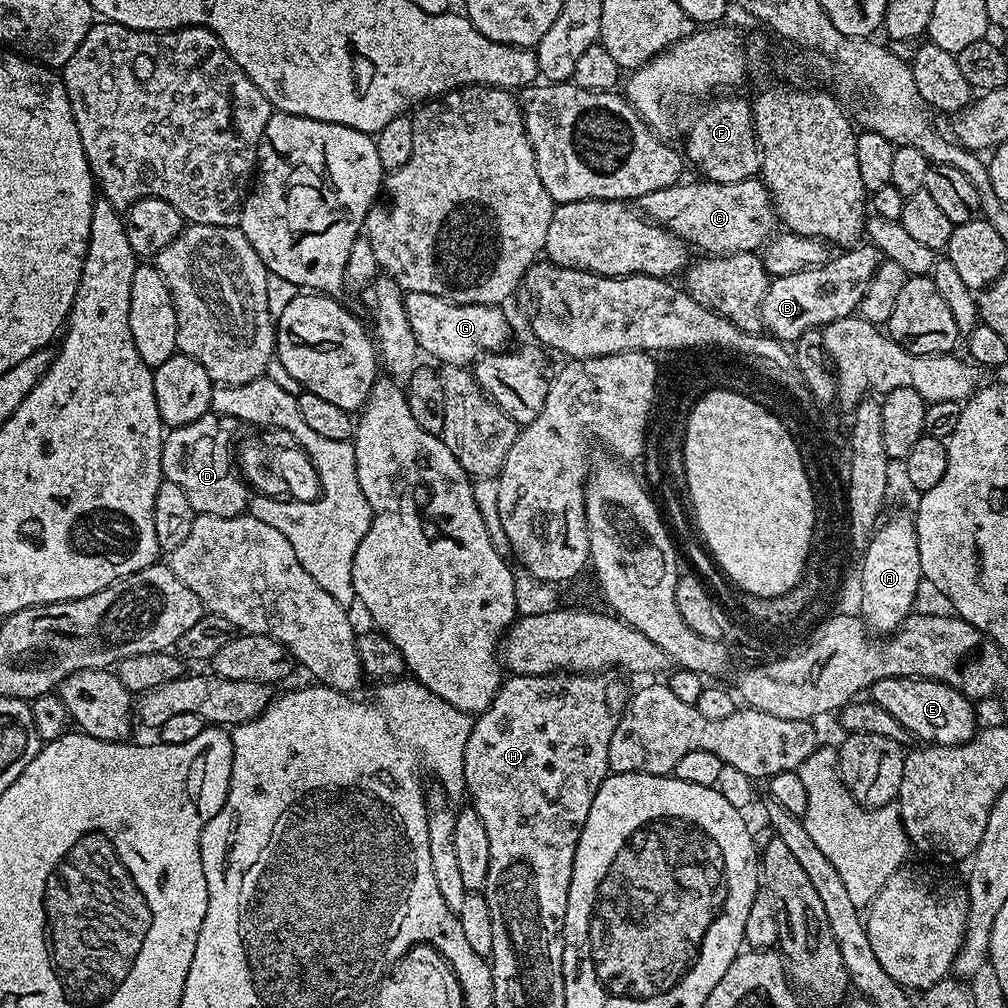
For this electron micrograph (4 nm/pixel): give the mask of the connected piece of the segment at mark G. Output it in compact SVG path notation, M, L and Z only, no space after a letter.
M410 292L405 295L406 315L410 320L419 351L433 356L441 365L471 365L482 354L496 354L507 349L508 320L504 308L495 304L449 304L434 294Z

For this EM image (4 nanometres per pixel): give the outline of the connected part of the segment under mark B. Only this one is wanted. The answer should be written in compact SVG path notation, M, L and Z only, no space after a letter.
M870 242L847 249L838 257L814 268L775 277L763 296L760 307L761 327L784 344L792 344L805 330L823 327L840 317L853 315L872 284L877 269L885 261L882 251Z

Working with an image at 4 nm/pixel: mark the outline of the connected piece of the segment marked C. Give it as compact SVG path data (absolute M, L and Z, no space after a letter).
M703 178L697 181L697 184L677 182L640 197L639 211L693 249L701 248L701 253L713 256L723 256L729 252L759 253L778 228L772 195L768 193L763 179L725 184Z

